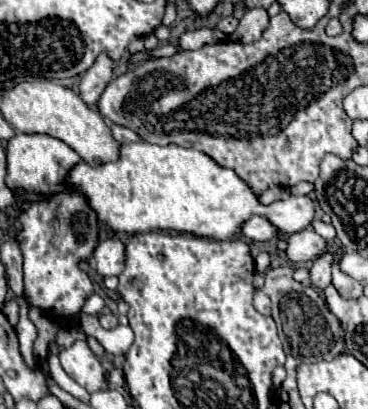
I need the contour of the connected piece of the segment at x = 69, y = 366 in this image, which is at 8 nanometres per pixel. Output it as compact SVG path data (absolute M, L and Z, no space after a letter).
M75 341L73 347L61 349L59 359L67 375L85 389L89 389L89 393L95 393L103 387L105 383L103 367L83 341Z

